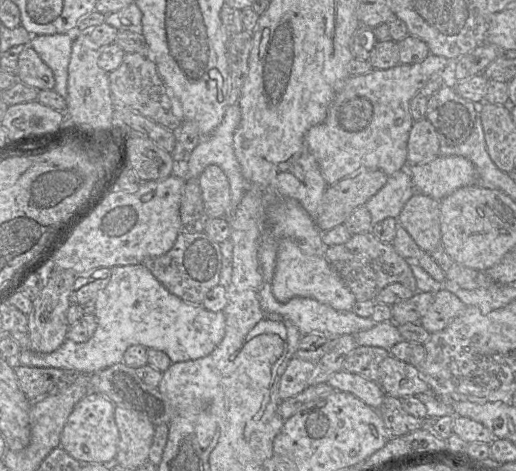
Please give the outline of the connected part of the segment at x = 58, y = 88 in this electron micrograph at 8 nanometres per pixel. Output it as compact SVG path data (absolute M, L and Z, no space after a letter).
M74 34L31 35L30 47L50 67L55 78L54 90L66 99L68 96L68 66Z

